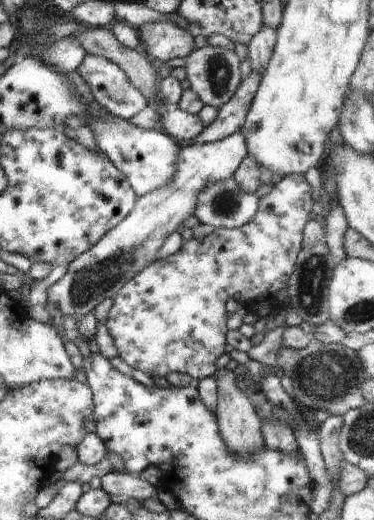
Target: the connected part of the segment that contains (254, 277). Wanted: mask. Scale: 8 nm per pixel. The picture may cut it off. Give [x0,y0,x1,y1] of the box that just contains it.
[106,174,313,383]

